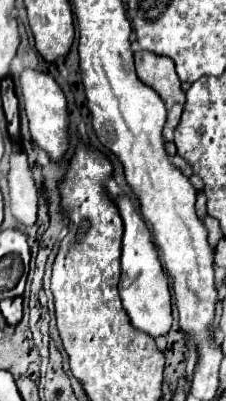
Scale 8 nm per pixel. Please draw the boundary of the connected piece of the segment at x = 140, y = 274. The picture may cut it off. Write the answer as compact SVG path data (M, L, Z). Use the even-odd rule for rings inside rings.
M116 195L112 197L120 217L124 224L122 237L122 277L120 277L120 297L122 297L122 307L130 317L130 323L148 333L150 337L160 337L166 335L172 327L172 297L170 297L170 285L168 277L162 269L162 263L158 259L156 245L152 241L152 233L146 227L144 219L140 213L136 213L136 207L128 195Z

